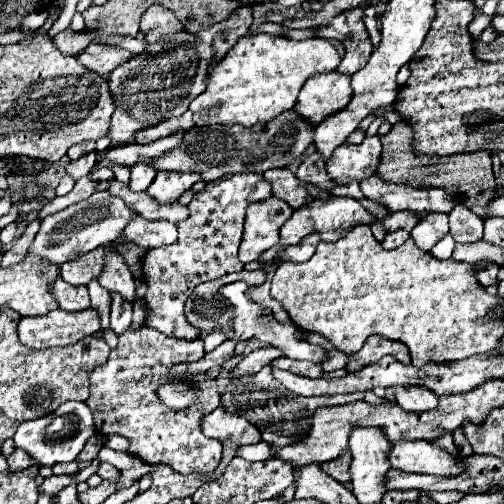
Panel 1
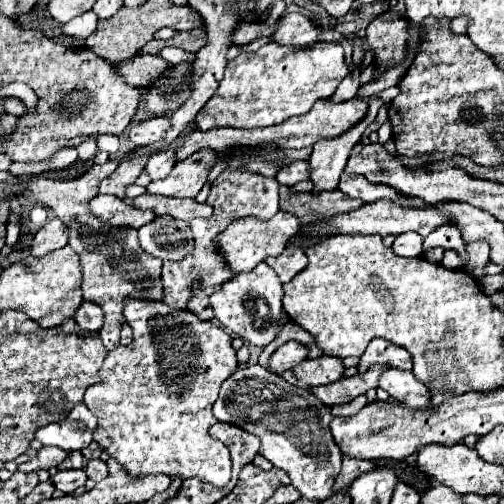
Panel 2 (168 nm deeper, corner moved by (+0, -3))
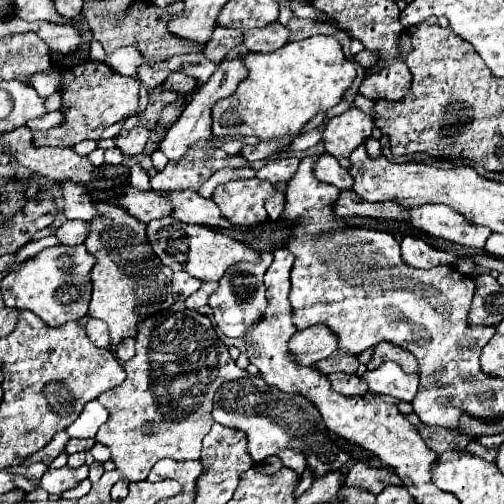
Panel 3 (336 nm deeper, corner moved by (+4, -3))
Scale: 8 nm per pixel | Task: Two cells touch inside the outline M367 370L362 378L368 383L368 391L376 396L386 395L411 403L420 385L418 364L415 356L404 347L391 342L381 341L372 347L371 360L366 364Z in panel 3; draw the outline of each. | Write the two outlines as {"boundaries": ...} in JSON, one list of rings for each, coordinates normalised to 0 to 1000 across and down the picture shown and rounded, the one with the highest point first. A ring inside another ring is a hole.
{"boundaries":[[[[756,677],[738,688],[736,714],[726,722],[728,734],[738,736],[764,716],[790,720],[804,740],[829,740],[827,712],[813,696],[776,679]]],[[[764,716],[718,746],[730,760],[730,776],[746,786],[766,784],[815,800],[833,764],[829,740],[804,740],[790,720]]]]}

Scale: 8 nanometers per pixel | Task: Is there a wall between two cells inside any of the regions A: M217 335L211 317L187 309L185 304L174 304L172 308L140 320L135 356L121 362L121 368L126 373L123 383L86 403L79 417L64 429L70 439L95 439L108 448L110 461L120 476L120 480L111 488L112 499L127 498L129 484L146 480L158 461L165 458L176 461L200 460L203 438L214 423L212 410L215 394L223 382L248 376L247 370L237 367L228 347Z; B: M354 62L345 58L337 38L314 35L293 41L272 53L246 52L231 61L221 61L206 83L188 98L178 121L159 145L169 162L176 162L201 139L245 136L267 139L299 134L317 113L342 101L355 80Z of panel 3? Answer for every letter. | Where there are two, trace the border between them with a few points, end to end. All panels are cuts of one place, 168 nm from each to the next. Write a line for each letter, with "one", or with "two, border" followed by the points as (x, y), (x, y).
A: two, border (95, 400), (107, 411), (107, 417), (97, 429), (94, 438)
B: two, border (243, 54), (245, 76), (232, 93), (220, 98), (210, 108), (212, 135)

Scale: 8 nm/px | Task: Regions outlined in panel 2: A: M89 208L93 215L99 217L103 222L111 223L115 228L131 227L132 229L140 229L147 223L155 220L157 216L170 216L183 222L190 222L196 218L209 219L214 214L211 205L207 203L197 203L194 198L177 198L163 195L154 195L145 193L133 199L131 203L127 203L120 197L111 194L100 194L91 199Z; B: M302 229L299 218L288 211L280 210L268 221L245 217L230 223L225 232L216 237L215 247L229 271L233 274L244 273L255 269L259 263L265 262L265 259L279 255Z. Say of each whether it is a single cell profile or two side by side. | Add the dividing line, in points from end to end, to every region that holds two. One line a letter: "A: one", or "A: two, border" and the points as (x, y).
A: two, border (132, 201), (138, 208), (150, 208), (157, 215)
B: one

